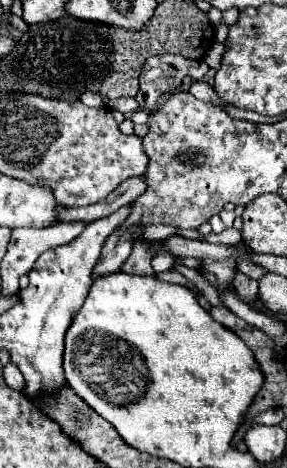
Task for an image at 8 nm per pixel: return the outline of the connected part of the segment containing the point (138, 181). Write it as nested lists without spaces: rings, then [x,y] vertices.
[[[140,176],[124,180],[112,194],[108,194],[104,200],[100,200],[96,204],[90,204],[84,208],[60,208],[60,210],[56,210],[56,222],[92,224],[94,220],[110,216],[112,212],[126,206],[128,202],[134,202],[134,198],[138,198],[144,190],[146,190],[146,182]]]

